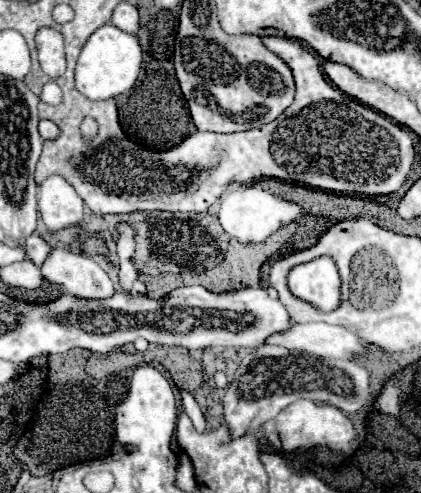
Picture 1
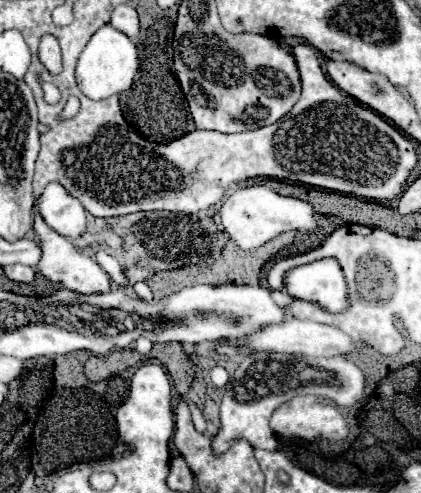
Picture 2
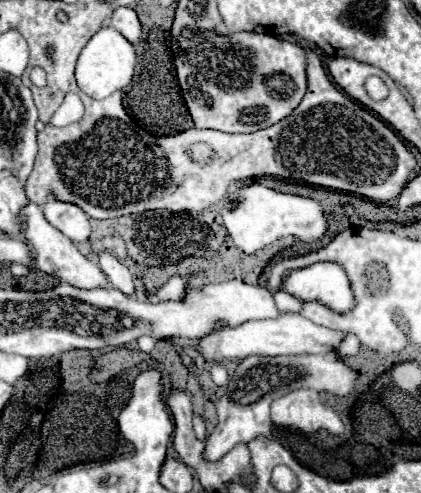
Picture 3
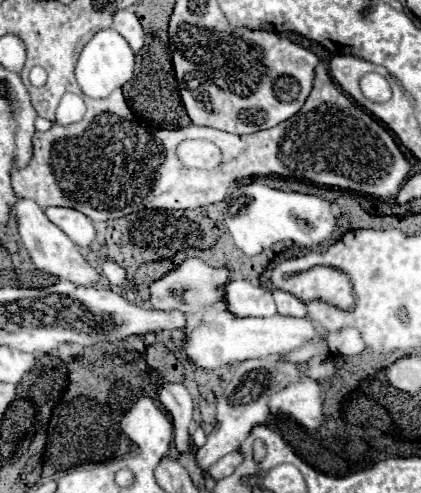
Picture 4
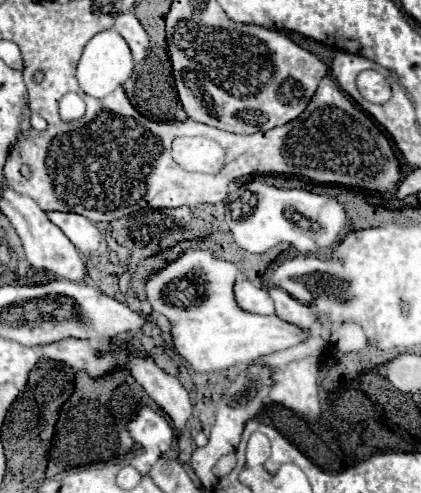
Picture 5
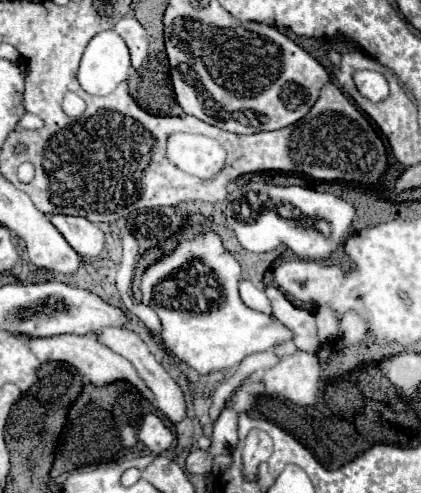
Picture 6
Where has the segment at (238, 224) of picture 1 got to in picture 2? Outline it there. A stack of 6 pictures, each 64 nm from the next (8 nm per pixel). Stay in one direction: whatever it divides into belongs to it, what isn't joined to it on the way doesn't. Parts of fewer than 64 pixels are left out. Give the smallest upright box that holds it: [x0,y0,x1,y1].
[220,184,318,250]

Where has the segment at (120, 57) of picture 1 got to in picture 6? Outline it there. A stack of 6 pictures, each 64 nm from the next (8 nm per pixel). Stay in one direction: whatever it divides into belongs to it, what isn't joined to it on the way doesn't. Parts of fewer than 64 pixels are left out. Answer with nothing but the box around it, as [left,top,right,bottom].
[78,30,130,96]

